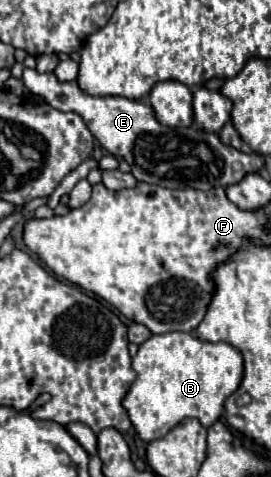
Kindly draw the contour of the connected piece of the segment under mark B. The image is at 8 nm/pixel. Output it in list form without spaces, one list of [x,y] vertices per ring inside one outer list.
[[[183,331],[151,335],[139,345],[131,367],[137,377],[123,397],[123,407],[137,435],[147,443],[161,439],[187,417],[195,417],[201,425],[211,427],[221,417],[225,399],[239,387],[243,377],[243,357],[235,347],[207,343]]]

